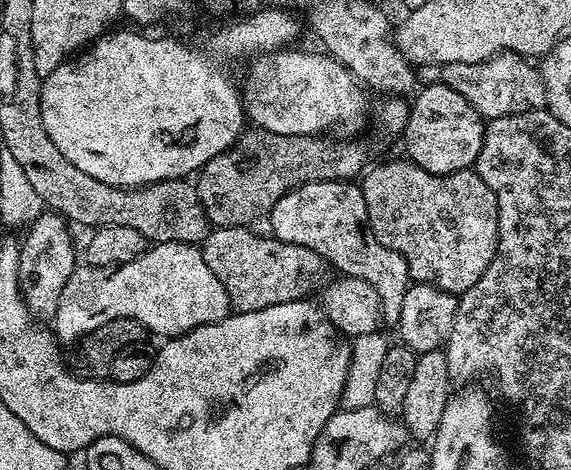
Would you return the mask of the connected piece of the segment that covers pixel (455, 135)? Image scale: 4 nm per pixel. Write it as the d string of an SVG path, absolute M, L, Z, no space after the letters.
M431 82L421 88L422 91L419 89L413 95L408 122L400 135L401 141L406 141L405 157L429 174L451 174L471 169L480 156L486 131L482 115L464 100L464 96L460 96L460 92L452 92L452 88L443 82Z

